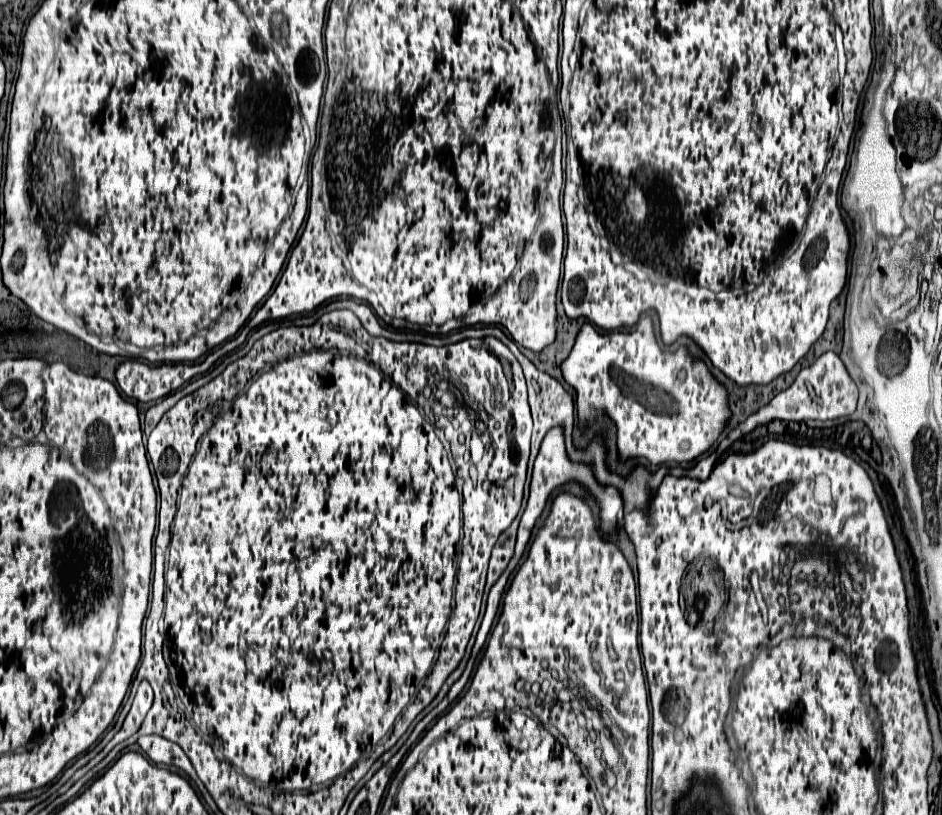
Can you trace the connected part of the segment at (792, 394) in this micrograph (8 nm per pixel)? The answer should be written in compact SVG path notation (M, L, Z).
M832 351L820 355L810 367L802 369L796 377L796 381L782 393L778 393L766 407L762 407L758 413L750 415L742 425L738 425L734 431L728 433L726 439L722 439L722 443L718 445L718 449L706 457L702 457L696 467L690 467L690 469L670 469L672 475L676 477L692 477L692 479L708 479L714 465L718 463L718 459L722 457L722 453L734 443L738 441L738 437L744 437L748 433L752 433L756 427L760 425L768 425L770 421L774 419L780 419L780 421L794 421L794 423L800 423L800 421L808 421L808 419L820 419L820 421L828 421L828 419L838 419L838 417L846 417L846 415L852 415L854 409L856 409L856 399L858 399L858 389L854 385L854 381L850 379L844 363L840 361L840 357Z

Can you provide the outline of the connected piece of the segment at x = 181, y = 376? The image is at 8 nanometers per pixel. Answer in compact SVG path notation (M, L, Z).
M214 353L202 363L194 365L160 365L150 367L136 359L126 359L116 369L116 381L118 387L138 401L156 401L166 397L168 393L180 389L186 381L190 381L194 375L206 373L212 367Z

